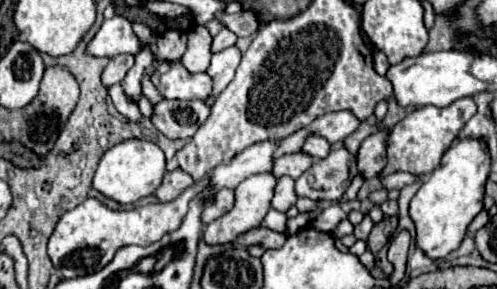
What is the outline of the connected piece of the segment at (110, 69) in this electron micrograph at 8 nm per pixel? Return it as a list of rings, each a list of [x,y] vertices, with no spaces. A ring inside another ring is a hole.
[[[119,55],[119,57],[113,57],[109,61],[109,65],[105,67],[103,71],[103,85],[105,87],[111,87],[115,83],[121,83],[123,77],[127,75],[127,71],[133,67],[133,55]]]

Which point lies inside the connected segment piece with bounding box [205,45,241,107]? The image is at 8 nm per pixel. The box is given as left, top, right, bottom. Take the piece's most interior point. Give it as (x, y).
(223, 64)

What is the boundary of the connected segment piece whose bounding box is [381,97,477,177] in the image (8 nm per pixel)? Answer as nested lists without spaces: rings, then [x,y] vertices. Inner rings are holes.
[[[463,97],[443,109],[427,105],[427,107],[421,107],[421,109],[415,109],[413,113],[409,113],[403,121],[399,121],[391,129],[391,135],[387,141],[387,165],[381,175],[389,175],[395,171],[407,171],[407,173],[419,177],[419,175],[425,175],[425,173],[431,173],[433,169],[437,169],[443,153],[459,137],[461,129],[475,115],[475,111],[477,111],[475,101],[471,97]]]

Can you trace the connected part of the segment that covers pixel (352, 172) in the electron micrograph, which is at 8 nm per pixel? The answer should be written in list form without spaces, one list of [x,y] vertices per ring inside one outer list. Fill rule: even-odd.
[[[345,147],[329,151],[325,159],[313,161],[313,165],[295,181],[297,197],[309,197],[313,201],[339,201],[357,175],[357,157]]]

